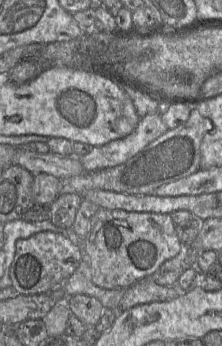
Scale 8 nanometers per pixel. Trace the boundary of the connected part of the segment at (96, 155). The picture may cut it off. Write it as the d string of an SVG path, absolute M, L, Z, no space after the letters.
M160 110L148 113L140 118L137 127L129 135L95 146L78 158L85 172L115 167L128 161L167 130L161 119Z

